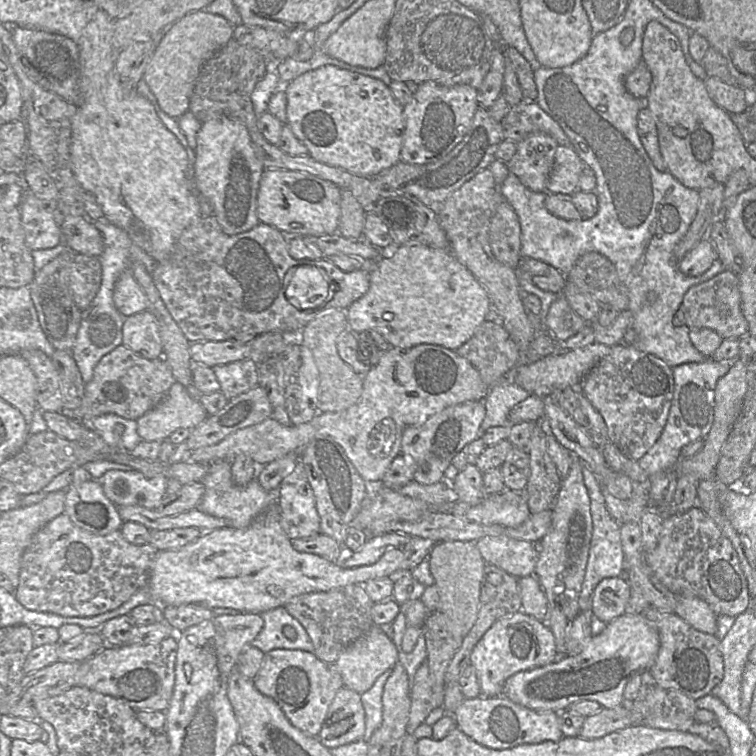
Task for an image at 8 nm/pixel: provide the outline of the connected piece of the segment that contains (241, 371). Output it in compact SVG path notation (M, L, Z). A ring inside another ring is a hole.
M246 359L212 368L220 383L220 392L230 400L258 385L258 362Z

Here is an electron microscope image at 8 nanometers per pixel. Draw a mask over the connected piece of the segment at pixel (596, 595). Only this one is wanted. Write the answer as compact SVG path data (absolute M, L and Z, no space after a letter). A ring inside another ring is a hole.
M625 576L602 579L594 589L591 611L605 623L609 623L625 613L631 588Z

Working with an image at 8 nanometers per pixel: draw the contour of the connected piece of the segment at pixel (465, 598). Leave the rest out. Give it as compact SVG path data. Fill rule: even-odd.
M460 540L435 543L428 554L428 559L430 571L440 596L438 610L447 617L449 630L455 640L462 643L477 619L480 585L486 562L475 542Z

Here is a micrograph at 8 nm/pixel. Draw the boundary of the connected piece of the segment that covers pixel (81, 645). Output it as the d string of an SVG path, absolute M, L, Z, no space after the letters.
M84 629L84 633L74 639L60 643L58 660L61 662L83 662L106 646L99 629Z

